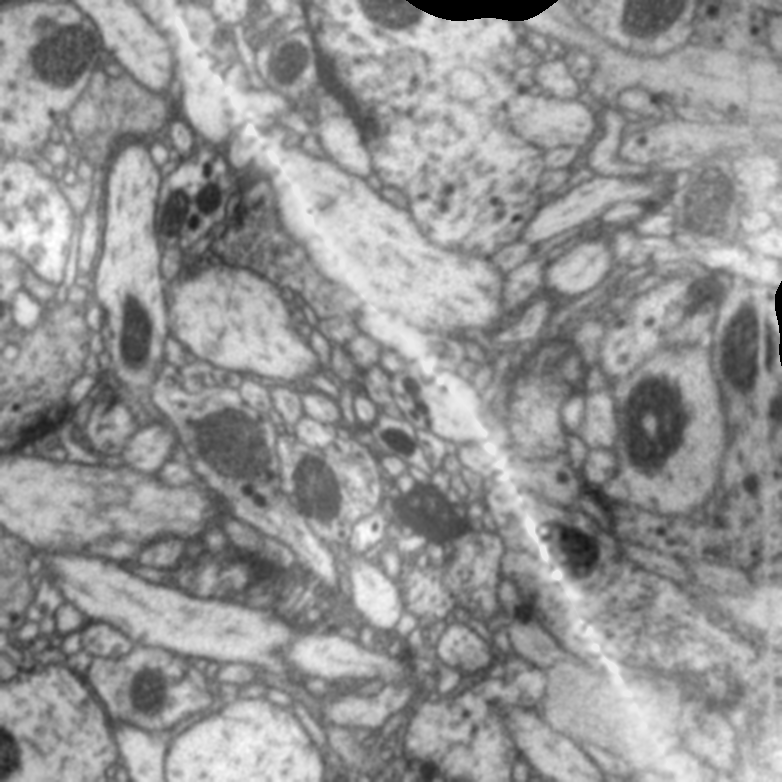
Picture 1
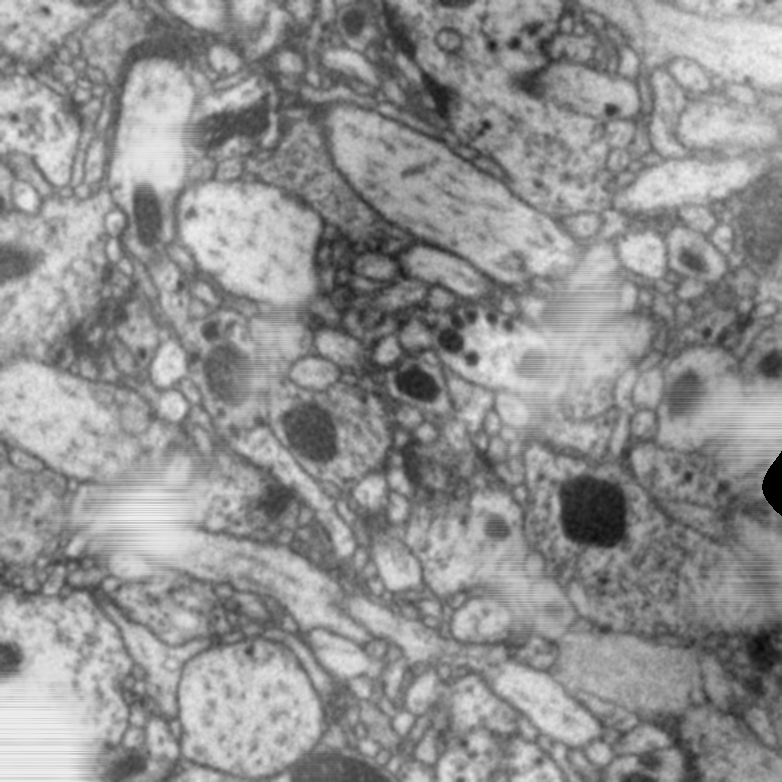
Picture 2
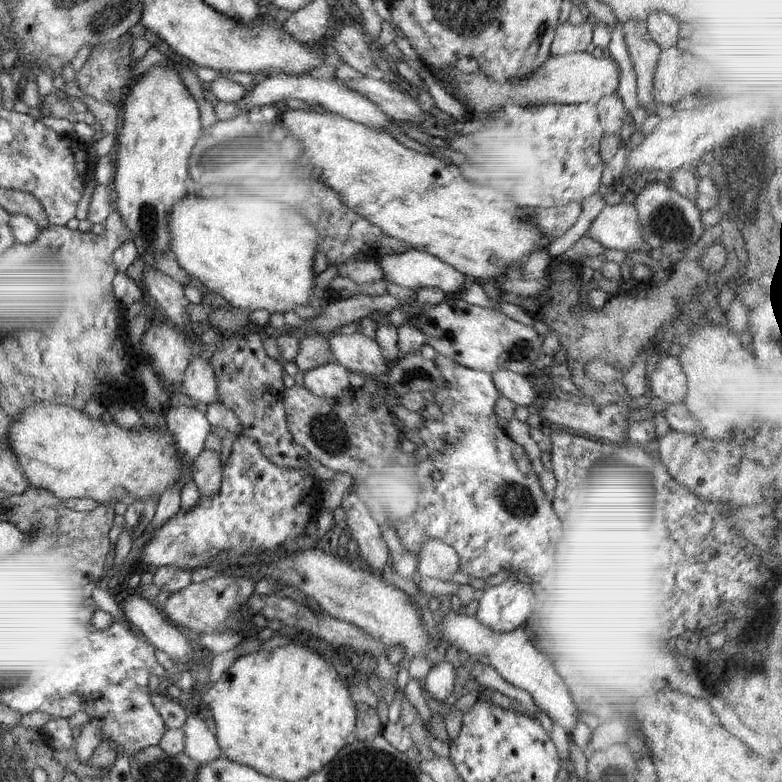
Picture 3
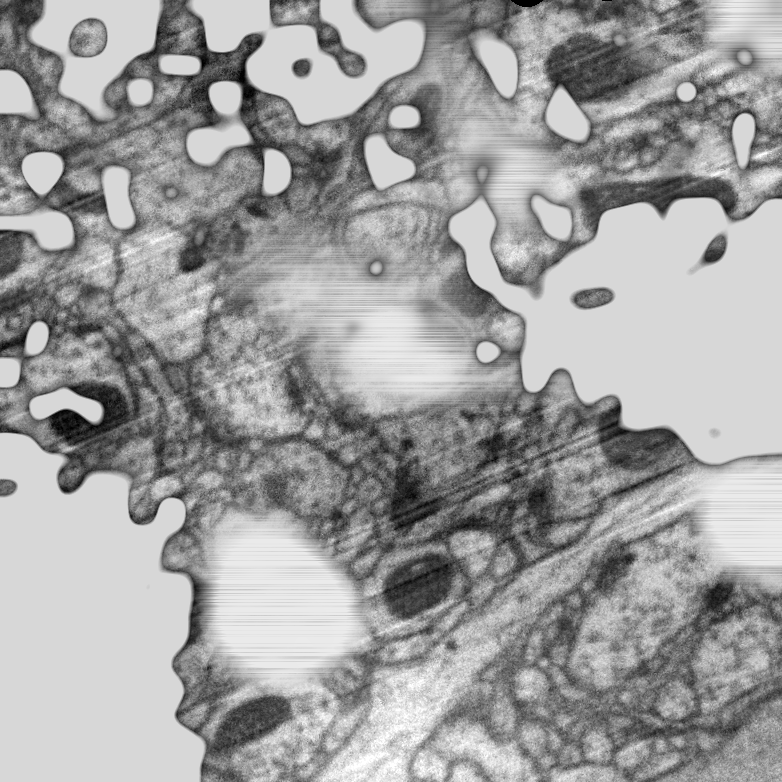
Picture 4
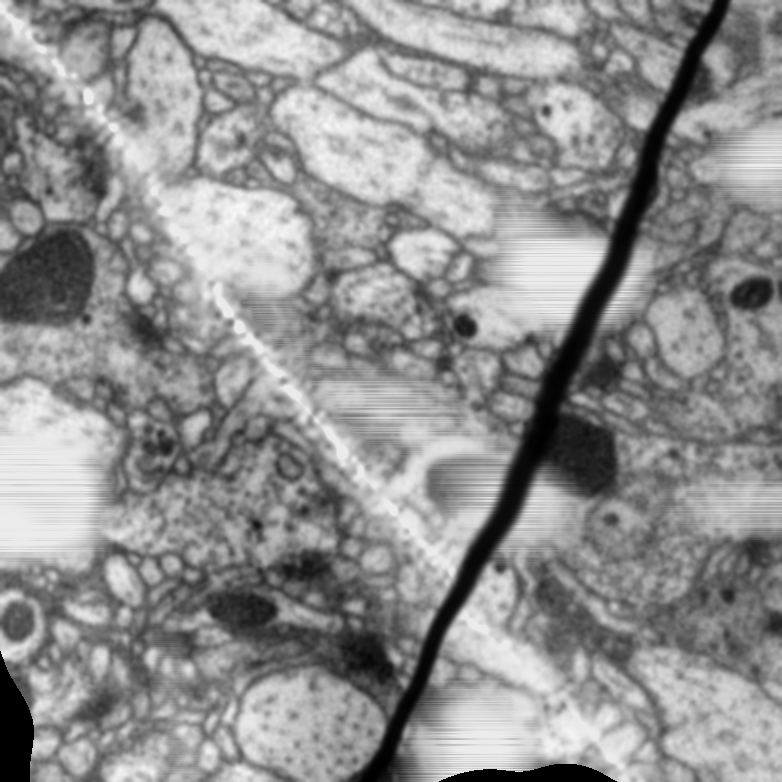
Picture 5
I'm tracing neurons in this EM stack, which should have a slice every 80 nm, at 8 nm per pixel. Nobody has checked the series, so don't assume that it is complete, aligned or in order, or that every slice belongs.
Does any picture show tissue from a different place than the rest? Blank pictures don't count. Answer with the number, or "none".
4

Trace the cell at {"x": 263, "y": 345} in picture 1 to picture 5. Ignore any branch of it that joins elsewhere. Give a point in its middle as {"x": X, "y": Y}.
{"x": 260, "y": 238}

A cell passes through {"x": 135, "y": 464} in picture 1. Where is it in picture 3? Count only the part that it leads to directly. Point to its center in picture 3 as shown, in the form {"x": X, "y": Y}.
{"x": 199, "y": 380}

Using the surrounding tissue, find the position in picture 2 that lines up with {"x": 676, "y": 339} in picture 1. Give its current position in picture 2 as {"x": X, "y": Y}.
{"x": 715, "y": 347}

